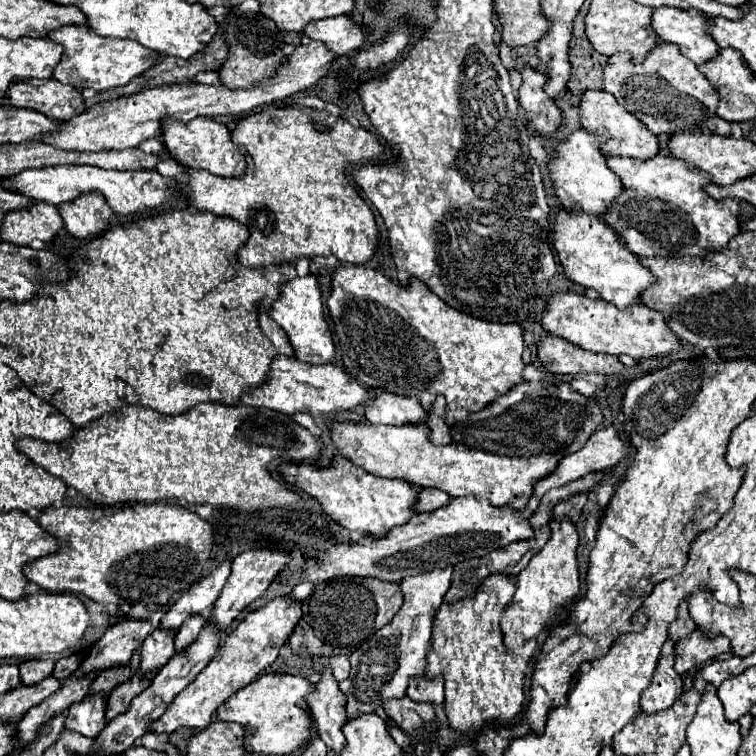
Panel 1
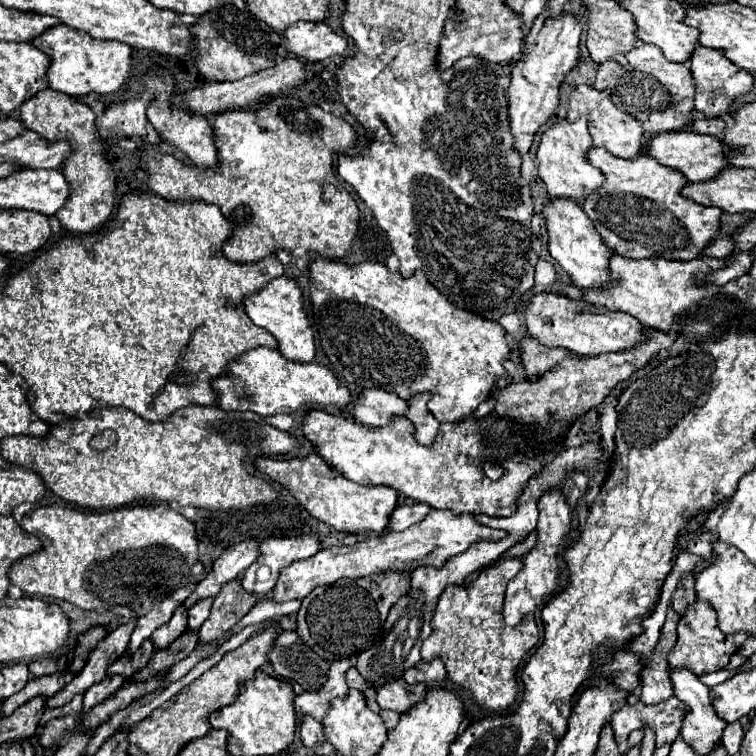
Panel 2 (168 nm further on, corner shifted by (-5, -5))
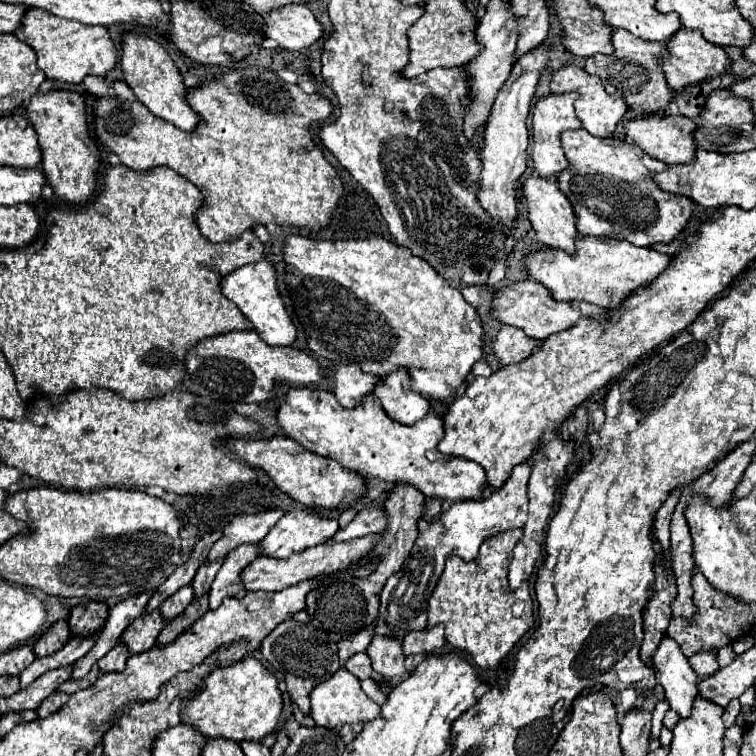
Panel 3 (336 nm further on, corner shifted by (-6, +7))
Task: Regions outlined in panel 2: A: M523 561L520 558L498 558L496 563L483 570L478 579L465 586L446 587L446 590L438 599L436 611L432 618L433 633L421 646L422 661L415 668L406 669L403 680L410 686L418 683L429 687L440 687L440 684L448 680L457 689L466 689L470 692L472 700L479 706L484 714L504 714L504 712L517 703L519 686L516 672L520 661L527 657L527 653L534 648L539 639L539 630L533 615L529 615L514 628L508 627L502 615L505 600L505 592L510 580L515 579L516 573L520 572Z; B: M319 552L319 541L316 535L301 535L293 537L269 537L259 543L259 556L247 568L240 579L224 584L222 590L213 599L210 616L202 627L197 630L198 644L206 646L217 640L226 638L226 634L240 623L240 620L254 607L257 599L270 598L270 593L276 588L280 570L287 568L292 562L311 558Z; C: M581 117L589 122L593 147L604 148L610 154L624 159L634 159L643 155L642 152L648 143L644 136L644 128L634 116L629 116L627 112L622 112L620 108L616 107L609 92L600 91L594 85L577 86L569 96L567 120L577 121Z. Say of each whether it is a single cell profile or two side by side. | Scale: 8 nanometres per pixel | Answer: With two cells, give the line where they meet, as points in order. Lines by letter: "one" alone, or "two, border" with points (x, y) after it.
A: two, border (422, 661), (438, 658), (442, 662), (447, 676)
B: two, border (239, 579), (240, 585), (257, 598)
C: one

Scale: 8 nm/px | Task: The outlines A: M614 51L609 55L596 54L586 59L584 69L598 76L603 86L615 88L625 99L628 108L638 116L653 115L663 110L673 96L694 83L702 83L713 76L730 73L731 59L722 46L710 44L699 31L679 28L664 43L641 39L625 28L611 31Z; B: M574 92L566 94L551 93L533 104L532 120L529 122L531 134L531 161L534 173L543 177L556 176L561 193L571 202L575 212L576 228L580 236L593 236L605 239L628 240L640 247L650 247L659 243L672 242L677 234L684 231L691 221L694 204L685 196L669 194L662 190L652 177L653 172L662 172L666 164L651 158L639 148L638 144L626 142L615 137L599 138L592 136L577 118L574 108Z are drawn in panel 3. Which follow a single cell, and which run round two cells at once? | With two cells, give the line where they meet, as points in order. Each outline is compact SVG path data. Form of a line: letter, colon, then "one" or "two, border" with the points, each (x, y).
A: two, border (665, 44), (665, 52), (659, 57), (659, 69), (665, 81), (674, 90)
B: two, border (581, 127), (566, 129), (559, 136), (560, 145), (568, 165), (556, 176)

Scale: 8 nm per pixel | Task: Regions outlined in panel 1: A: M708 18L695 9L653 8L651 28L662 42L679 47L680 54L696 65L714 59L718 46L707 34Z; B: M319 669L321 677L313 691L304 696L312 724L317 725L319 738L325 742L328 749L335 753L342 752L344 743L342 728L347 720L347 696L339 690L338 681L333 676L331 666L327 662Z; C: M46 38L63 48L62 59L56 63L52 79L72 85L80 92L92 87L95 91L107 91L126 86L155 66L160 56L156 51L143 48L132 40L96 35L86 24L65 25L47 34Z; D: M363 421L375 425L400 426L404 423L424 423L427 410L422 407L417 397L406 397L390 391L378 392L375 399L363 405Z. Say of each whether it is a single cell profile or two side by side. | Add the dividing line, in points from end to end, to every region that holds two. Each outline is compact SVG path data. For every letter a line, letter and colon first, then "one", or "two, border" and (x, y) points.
A: one
B: one
C: one
D: one

